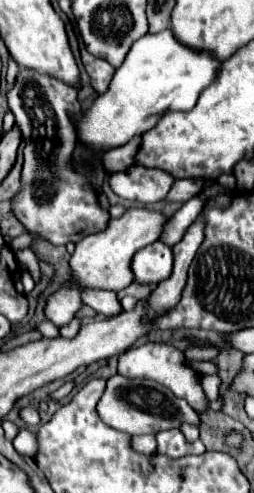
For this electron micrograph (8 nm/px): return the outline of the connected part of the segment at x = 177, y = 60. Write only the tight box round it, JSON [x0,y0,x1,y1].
[74,29,222,151]

